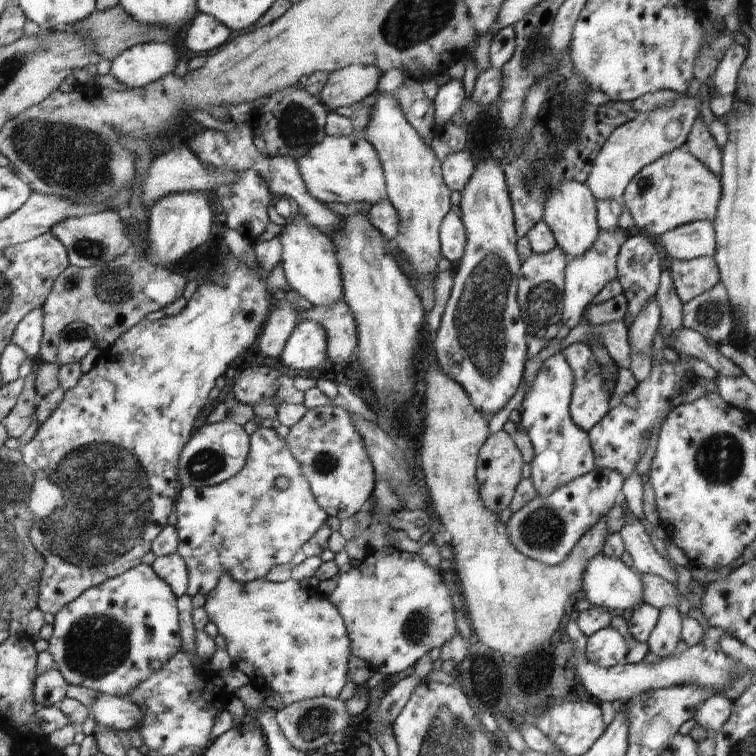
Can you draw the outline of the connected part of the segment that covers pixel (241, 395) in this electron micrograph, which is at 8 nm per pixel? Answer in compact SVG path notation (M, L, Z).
M254 367L244 369L237 377L231 392L233 396L242 402L242 404L250 404L253 407L261 406L268 403L268 400L278 395L278 386L276 380L280 376L278 370L266 367Z

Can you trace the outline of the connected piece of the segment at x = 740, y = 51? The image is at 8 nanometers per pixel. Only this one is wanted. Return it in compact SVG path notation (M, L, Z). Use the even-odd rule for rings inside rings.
M736 42L730 44L730 48L722 56L720 64L716 66L710 81L712 89L715 89L718 94L724 94L724 96L736 95L737 78L746 56L747 49L744 46Z

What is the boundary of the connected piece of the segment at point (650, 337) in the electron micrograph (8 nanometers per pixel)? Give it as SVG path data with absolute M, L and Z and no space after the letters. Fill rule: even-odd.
M655 298L648 299L648 304L638 312L638 316L628 328L631 353L650 355L658 326L660 326L660 306Z

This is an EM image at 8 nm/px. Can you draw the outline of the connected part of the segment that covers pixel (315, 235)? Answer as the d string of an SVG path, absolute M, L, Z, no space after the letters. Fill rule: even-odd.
M298 220L283 226L278 234L282 254L280 266L287 283L295 291L295 296L306 298L313 306L332 307L344 298L344 278L341 276L341 263L337 257L336 245L314 225L306 220Z

